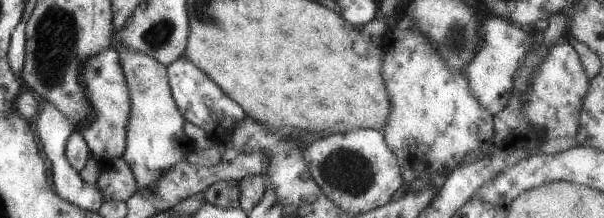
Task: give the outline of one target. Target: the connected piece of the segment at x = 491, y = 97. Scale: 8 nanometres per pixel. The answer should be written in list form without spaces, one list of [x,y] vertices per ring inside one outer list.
[[[485,19],[479,26],[480,29],[480,46],[475,57],[471,60],[466,70],[466,78],[471,93],[491,115],[497,115],[505,109],[514,89],[514,73],[520,68],[524,55],[529,51],[535,39],[527,35],[523,29],[509,24],[509,20]]]

